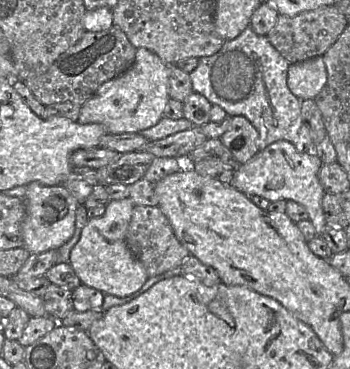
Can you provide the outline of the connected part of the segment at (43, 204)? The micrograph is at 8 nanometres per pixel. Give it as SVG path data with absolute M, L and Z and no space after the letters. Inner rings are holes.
M40 182L27 185L24 198L26 215L21 225L23 247L30 254L58 250L70 240L75 230L77 201L62 185L46 186Z

